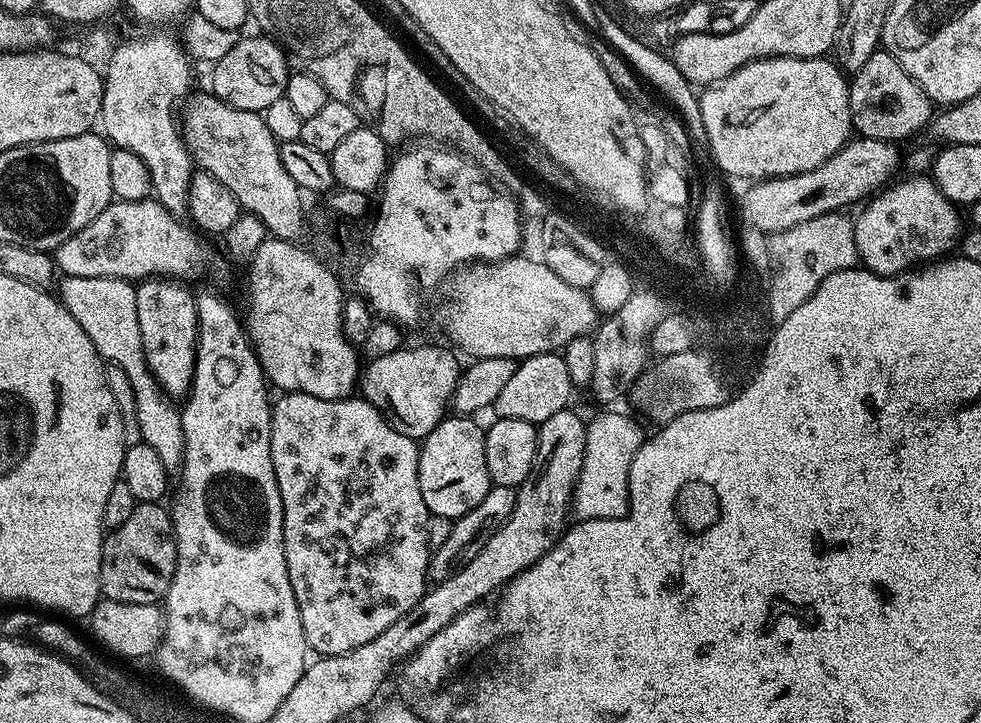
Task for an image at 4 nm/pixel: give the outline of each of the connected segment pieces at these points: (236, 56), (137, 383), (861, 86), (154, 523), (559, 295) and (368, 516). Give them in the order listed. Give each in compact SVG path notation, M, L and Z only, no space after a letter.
M267 34L245 35L226 53L226 58L215 61L212 68L212 95L238 110L263 113L270 102L284 99L284 87L290 75L289 57L283 48Z
M64 276L59 284L58 296L61 303L94 343L94 350L100 355L100 359L109 365L121 368L126 378L130 378L142 443L159 454L162 458L162 466L166 466L170 474L179 473L184 466L181 409L177 405L176 408L172 405L175 403L165 396L159 382L148 368L138 325L135 285L131 281L122 279L78 278L77 276Z
M877 50L866 58L866 66L858 70L848 86L848 101L852 115L853 129L860 136L869 136L875 140L901 142L916 131L927 129L929 120L934 115L934 105L928 95L898 66L890 53Z
M160 502L137 503L134 514L130 514L122 526L111 529L104 537L100 571L103 599L127 604L154 604L163 601L164 595L170 590L175 569L176 535L172 529L169 509Z
M517 254L508 256L504 260L495 262L473 262L467 265L467 267L455 277L455 280L457 280L456 285L452 288L452 305L449 306L448 317L444 320L444 332L457 344L455 347L459 349L461 353L464 351L465 354L468 355L468 358L475 358L477 360L481 360L482 358L510 358L511 360L519 362L526 359L527 356L537 356L543 352L562 350L574 337L587 336L597 327L598 313L596 307L592 304L591 295L589 295L585 289L570 286L570 282L562 282L562 278L558 278L558 274L554 274L554 270L550 270L550 266L546 266L543 259L535 258L536 260L531 260L530 257L524 255L525 254Z
M285 392L280 401L272 404L272 429L270 430L270 458L274 462L274 474L282 498L284 511L284 553L286 570L290 574L290 586L294 586L294 598L298 602L298 614L302 614L302 634L306 634L309 649L317 657L346 656L358 646L366 646L382 630L390 630L406 610L414 610L430 587L428 562L428 517L426 498L422 498L422 486L418 486L418 462L420 444L402 434L399 427L385 413L379 412L369 400L345 398L327 400L314 398L314 394Z

